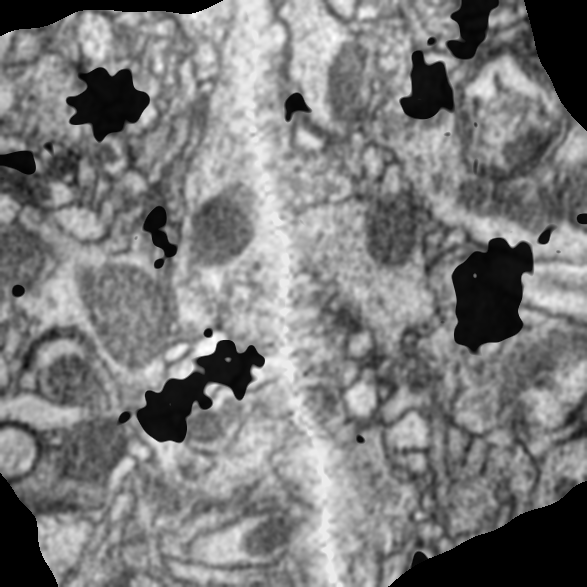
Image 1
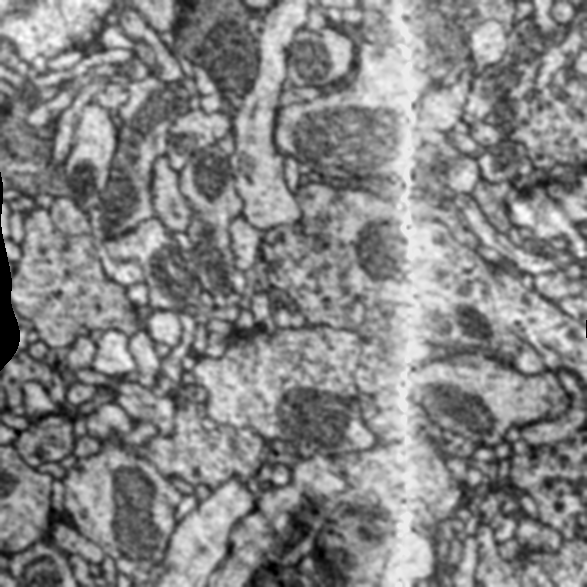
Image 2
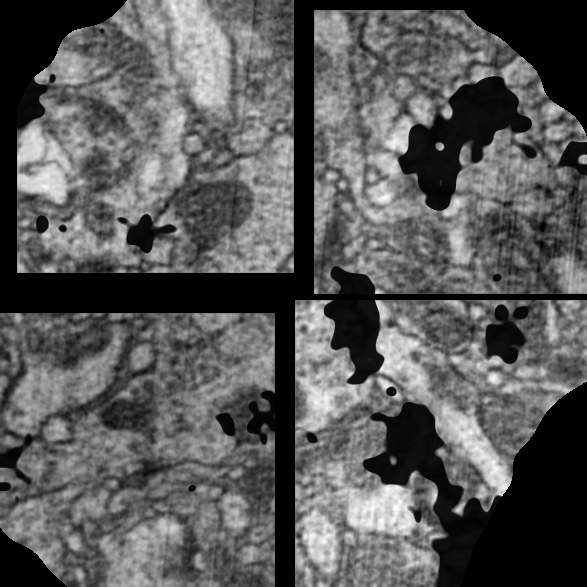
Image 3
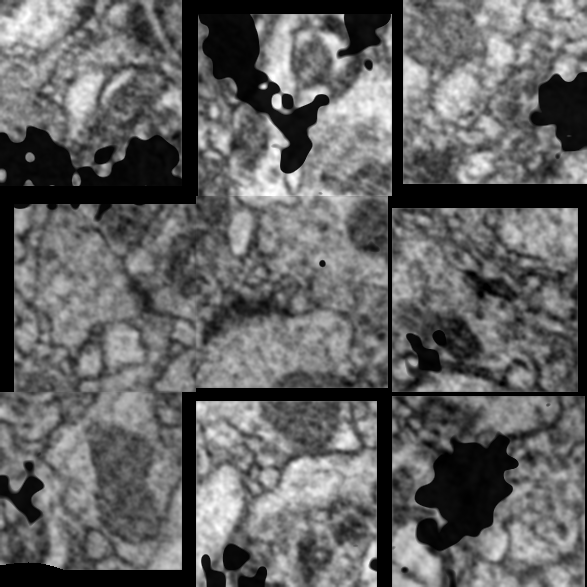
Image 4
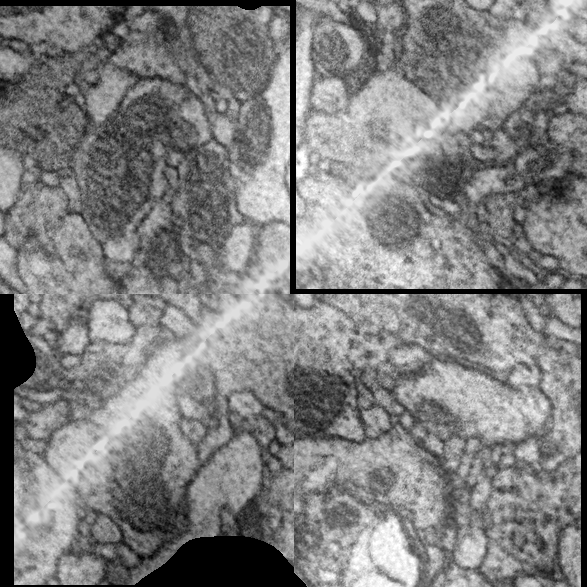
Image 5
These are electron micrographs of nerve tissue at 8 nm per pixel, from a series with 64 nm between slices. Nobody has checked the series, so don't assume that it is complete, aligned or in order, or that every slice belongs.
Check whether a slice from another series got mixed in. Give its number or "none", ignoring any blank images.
none

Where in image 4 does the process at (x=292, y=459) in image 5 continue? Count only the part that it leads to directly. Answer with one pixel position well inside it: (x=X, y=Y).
(x=270, y=477)

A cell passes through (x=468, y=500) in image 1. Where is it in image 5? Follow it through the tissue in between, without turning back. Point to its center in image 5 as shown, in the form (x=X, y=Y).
(x=43, y=424)

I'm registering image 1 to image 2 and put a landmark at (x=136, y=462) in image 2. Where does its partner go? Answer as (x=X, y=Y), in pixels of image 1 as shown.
(x=497, y=374)

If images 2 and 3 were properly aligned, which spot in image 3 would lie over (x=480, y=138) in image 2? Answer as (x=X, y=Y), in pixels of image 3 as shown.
(x=248, y=549)

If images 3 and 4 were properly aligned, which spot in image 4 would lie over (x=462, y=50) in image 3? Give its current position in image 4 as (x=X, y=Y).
(x=21, y=372)

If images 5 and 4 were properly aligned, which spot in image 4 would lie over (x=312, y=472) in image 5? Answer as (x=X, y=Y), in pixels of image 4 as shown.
(x=315, y=488)

